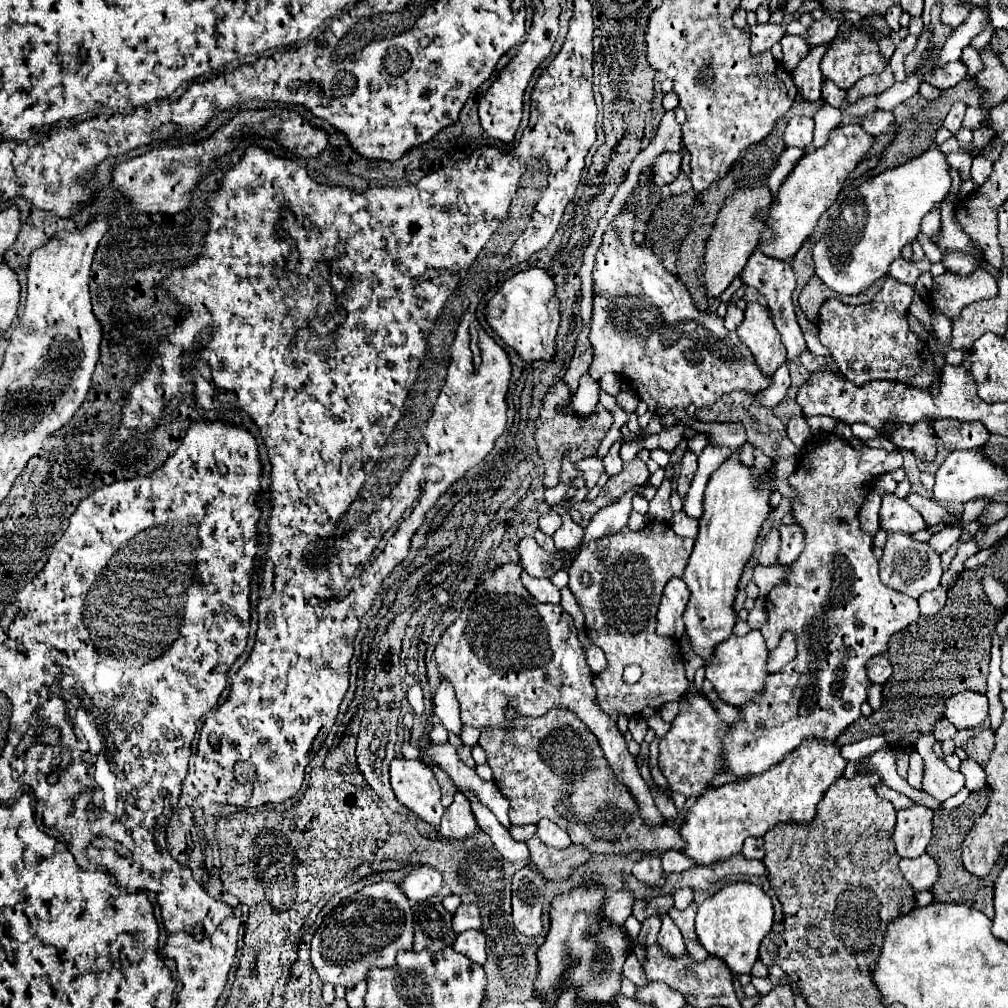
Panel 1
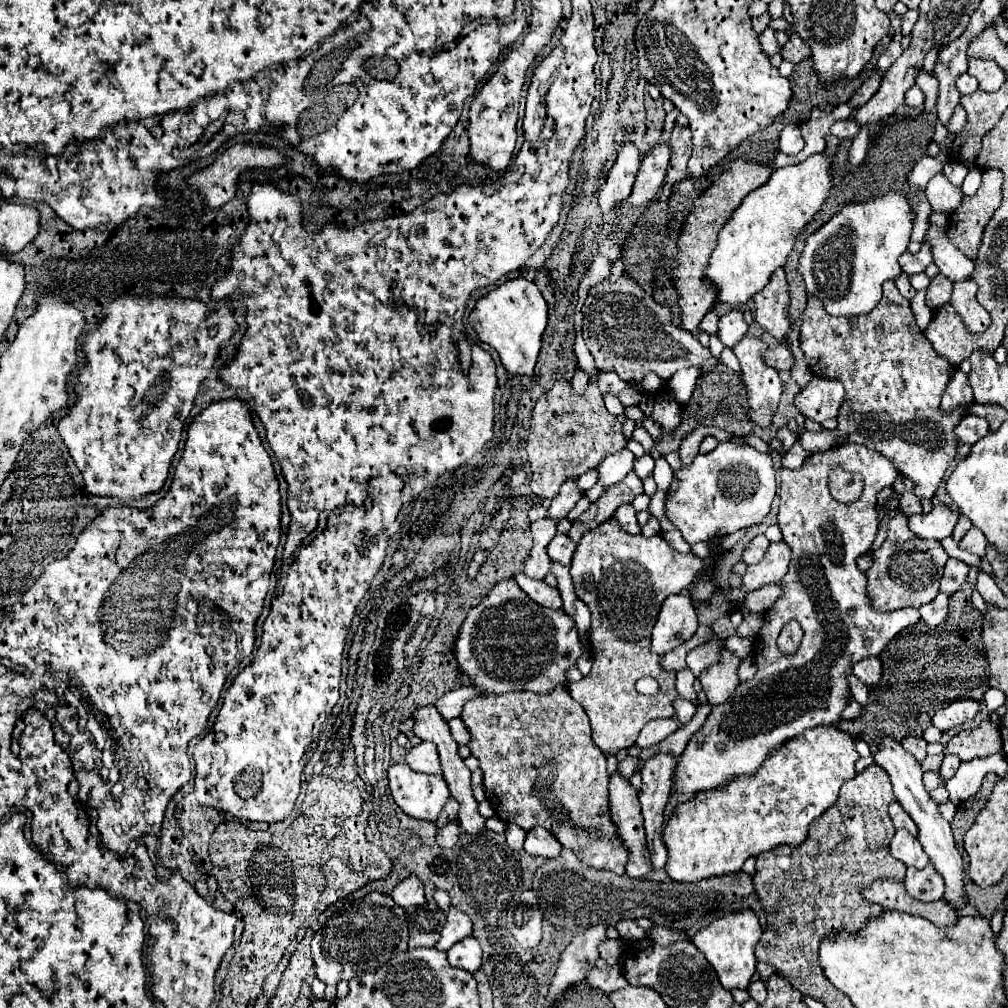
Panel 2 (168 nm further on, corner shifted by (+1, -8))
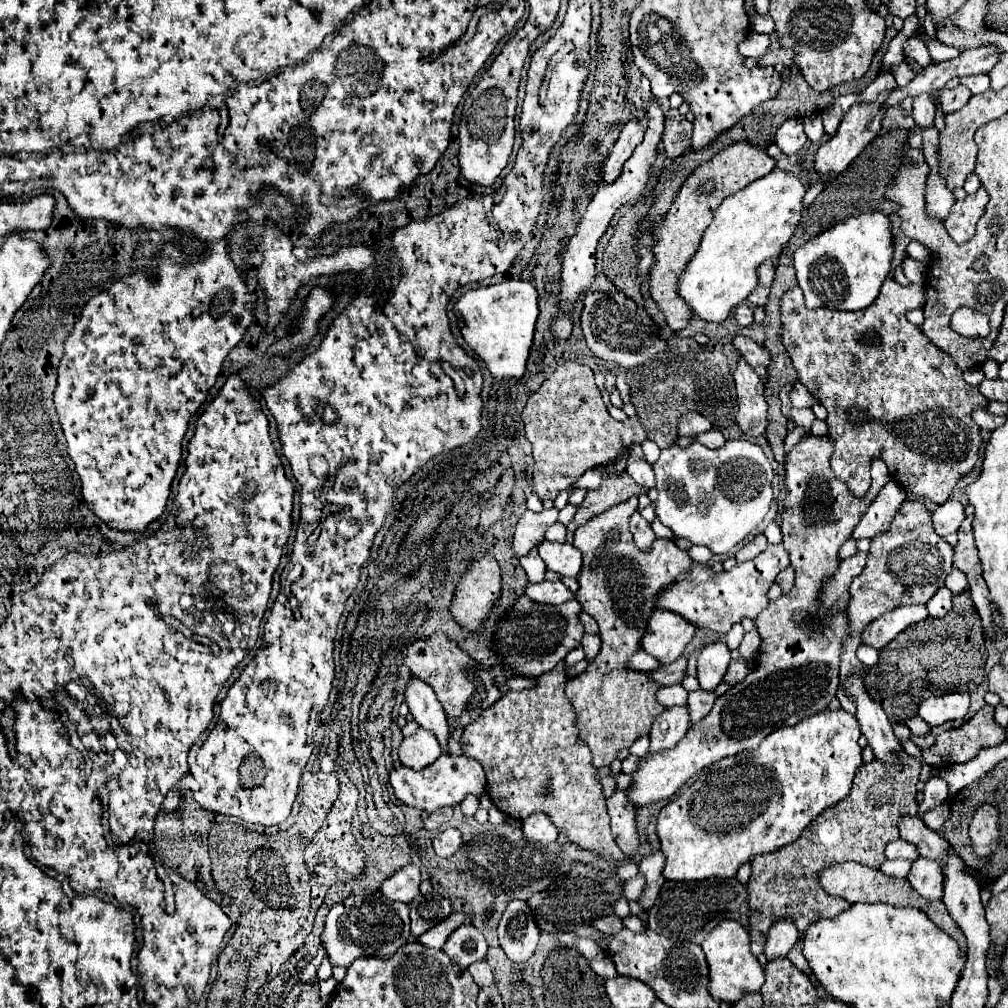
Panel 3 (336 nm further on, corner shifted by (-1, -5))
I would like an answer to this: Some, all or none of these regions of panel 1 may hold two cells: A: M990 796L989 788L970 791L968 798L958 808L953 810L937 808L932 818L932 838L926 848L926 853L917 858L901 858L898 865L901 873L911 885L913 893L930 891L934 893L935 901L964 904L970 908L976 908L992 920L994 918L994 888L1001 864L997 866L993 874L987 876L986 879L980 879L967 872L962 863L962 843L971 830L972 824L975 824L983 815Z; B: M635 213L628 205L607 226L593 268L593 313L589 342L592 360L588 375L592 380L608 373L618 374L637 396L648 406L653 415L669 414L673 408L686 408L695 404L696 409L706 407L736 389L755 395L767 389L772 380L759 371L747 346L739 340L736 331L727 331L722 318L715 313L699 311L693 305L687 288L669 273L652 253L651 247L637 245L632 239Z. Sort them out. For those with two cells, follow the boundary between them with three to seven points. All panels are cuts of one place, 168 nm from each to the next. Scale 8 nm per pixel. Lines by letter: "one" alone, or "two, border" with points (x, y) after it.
A: two, border (925, 853), (938, 867), (938, 877), (929, 890)
B: one

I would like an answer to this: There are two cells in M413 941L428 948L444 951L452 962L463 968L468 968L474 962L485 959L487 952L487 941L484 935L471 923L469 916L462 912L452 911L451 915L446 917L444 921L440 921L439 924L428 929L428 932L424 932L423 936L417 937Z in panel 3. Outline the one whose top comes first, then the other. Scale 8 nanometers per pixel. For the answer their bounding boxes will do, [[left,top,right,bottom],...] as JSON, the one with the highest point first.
[[413,912,469,949],[441,920,487,968]]

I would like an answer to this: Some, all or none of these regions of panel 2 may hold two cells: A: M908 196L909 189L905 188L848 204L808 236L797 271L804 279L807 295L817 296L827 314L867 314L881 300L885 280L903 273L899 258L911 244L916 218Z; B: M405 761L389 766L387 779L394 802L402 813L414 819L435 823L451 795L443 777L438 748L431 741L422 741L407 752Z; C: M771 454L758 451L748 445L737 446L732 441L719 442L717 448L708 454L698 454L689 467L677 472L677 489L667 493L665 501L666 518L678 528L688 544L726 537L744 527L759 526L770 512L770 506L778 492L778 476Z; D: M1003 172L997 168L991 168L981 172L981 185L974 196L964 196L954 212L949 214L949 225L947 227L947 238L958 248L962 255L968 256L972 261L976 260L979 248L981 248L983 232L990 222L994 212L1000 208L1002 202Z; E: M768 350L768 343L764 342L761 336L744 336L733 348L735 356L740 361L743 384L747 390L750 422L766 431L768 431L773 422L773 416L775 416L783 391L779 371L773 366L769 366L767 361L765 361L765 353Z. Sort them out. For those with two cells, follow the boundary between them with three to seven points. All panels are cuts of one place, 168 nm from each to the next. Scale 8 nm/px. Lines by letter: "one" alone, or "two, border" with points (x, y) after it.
A: one
B: two, border (405, 761), (415, 771), (442, 777)
C: one
D: one
E: one

